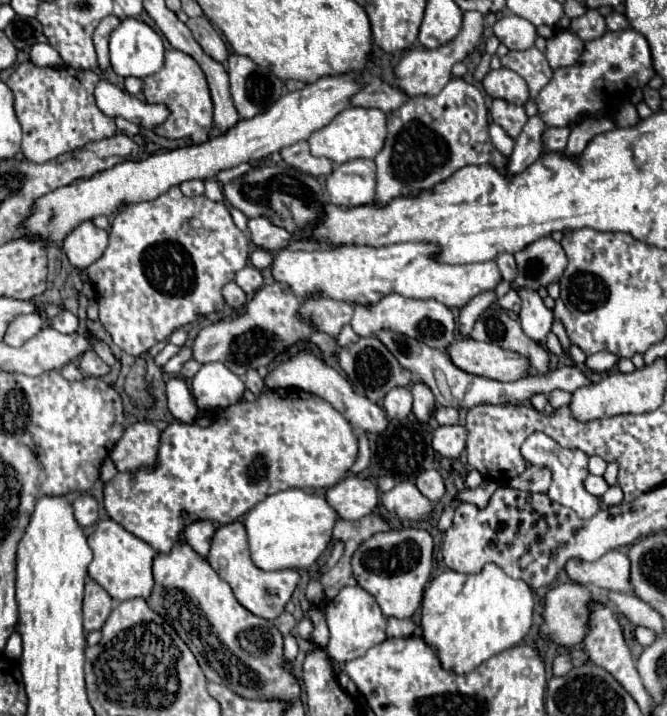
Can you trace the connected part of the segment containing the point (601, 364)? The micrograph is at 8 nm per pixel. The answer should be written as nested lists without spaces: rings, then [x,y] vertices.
[[[600,351],[600,353],[594,353],[586,359],[586,365],[596,371],[596,373],[604,373],[604,371],[610,371],[614,369],[614,365],[618,363],[618,357],[610,351]]]

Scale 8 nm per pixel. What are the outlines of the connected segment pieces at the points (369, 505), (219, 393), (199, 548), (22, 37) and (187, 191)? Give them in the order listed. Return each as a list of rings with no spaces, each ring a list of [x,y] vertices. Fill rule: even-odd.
[[[346,477],[326,491],[326,501],[342,519],[362,519],[378,505],[378,487],[370,479]]]
[[[206,363],[192,379],[192,395],[200,409],[226,409],[242,401],[244,381],[222,363]]]
[[[206,519],[188,523],[186,529],[184,529],[186,541],[188,541],[190,547],[192,547],[196,553],[200,553],[202,557],[206,557],[208,551],[210,551],[212,535],[214,535],[214,523],[212,523],[212,521],[206,521]]]
[[[14,17],[14,21],[8,23],[4,29],[8,39],[14,43],[16,49],[28,49],[38,41],[44,41],[42,25],[38,19],[28,19],[28,17]]]
[[[194,179],[194,181],[186,181],[186,183],[182,183],[180,189],[182,189],[184,195],[194,197],[194,195],[202,195],[202,193],[204,193],[204,183],[198,181],[198,179]]]

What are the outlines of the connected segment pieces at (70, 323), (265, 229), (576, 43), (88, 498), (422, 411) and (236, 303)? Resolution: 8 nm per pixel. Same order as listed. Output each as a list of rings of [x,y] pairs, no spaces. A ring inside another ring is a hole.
[[[64,309],[50,319],[50,325],[60,333],[74,333],[78,329],[78,317]]]
[[[252,217],[248,219],[248,231],[250,231],[250,241],[266,251],[280,251],[294,243],[294,235],[272,223],[268,217]]]
[[[556,31],[550,39],[546,39],[546,59],[552,69],[568,67],[576,63],[582,47],[582,39],[578,39],[572,31]]]
[[[82,493],[74,499],[74,517],[82,527],[88,527],[98,521],[98,501],[92,493]]]
[[[416,381],[410,385],[410,391],[414,395],[414,415],[418,421],[428,421],[436,409],[436,397],[430,391],[430,387],[426,387],[426,383]]]
[[[230,281],[230,283],[226,283],[226,285],[222,287],[222,295],[224,295],[226,303],[228,303],[230,307],[234,307],[234,309],[242,307],[242,305],[248,301],[246,293],[244,293],[244,291],[234,283],[234,281]]]

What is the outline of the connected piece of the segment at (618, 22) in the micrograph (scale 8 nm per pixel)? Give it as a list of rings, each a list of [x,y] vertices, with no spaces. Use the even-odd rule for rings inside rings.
[[[616,11],[610,13],[610,15],[606,15],[606,25],[608,25],[610,31],[620,31],[620,29],[628,29],[628,27],[630,27],[626,15],[616,13]]]

